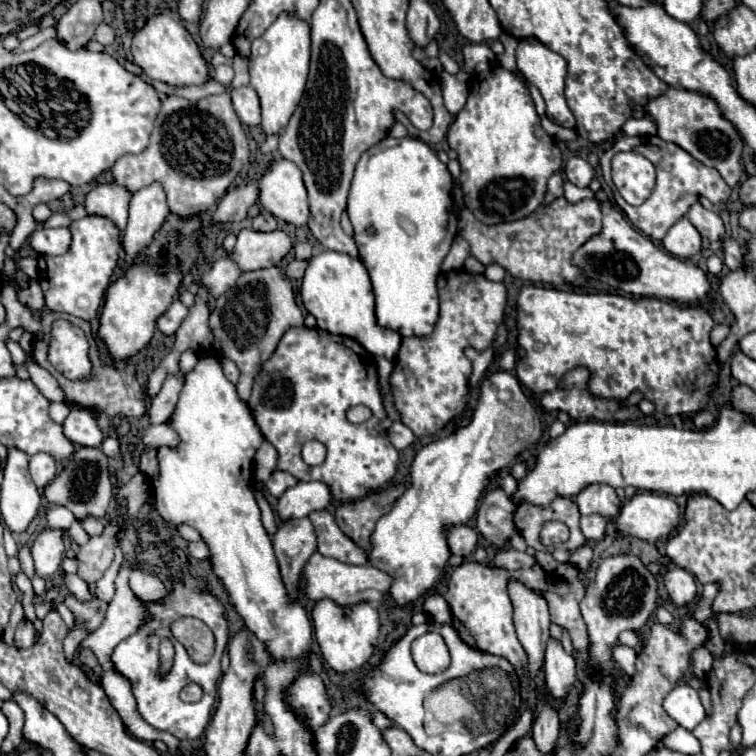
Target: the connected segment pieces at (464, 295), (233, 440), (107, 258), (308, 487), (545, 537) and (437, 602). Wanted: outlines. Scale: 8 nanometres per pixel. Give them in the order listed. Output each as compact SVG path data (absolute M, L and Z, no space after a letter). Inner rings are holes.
M466 270L442 272L438 276L438 294L440 318L434 332L426 338L402 338L390 378L402 422L416 438L442 430L466 408L466 384L472 374L472 362L466 358L464 348L488 348L496 338L496 328L502 322L506 306L506 288L502 282L490 282L482 274L470 274Z
M216 352L200 354L196 368L184 380L180 400L176 404L174 414L168 420L168 426L172 426L178 432L180 444L176 448L158 448L160 474L158 474L158 478L150 480L152 494L156 500L154 506L166 522L170 522L170 524L186 522L202 534L202 538L208 544L210 554L212 554L212 570L218 574L220 582L228 590L230 602L234 604L236 612L244 618L248 630L252 630L260 638L260 642L264 642L264 646L268 646L270 662L298 660L304 664L298 670L292 684L288 686L284 700L294 714L300 714L304 718L308 730L316 732L320 726L324 726L324 722L328 722L332 704L328 700L326 686L324 686L320 674L316 674L308 666L310 646L312 646L312 624L308 620L306 610L298 602L290 600L290 596L288 596L288 590L280 578L278 560L276 560L274 550L272 550L272 540L270 540L266 528L262 526L260 508L258 508L254 494L252 494L252 458L254 458L256 450L260 448L260 444L264 442L264 436L260 434L246 402L242 402L238 398L236 388L222 374L220 356Z
M86 216L74 220L70 226L72 244L62 256L40 256L38 258L38 282L44 290L46 306L54 312L72 314L84 320L92 320L104 300L104 292L110 284L110 276L120 256L120 232L102 216Z
M298 482L288 488L276 504L276 514L280 522L296 520L308 516L312 510L322 510L330 504L332 496L326 484L322 482Z
M546 522L542 526L542 532L540 532L540 540L546 544L546 546L552 546L552 544L560 544L564 538L568 538L568 528L562 524L562 522Z
M440 594L428 596L428 598L424 600L424 614L426 614L432 622L438 622L438 624L448 624L448 622L452 620L450 606L448 606L448 602L444 600L444 596L440 596Z

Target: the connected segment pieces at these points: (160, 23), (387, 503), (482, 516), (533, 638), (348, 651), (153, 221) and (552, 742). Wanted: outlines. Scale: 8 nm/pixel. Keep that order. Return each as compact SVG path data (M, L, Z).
M168 12L148 14L144 24L132 34L130 44L132 60L154 80L162 80L170 86L192 86L204 84L208 80L208 64L200 54L198 44L190 36L190 32L174 20Z
M392 486L382 492L372 492L372 494L364 496L362 500L338 506L336 522L338 522L340 530L344 530L344 534L348 538L352 538L352 542L356 542L356 546L360 546L362 550L368 552L370 550L370 534L374 530L374 524L378 522L378 518L382 514L386 514L390 510L394 500L402 492L404 492L402 486Z
M500 488L490 490L484 496L478 508L476 520L478 520L478 530L490 544L502 546L516 532L512 522L514 510L516 510L516 504L508 500Z
M510 582L508 592L514 604L514 626L522 648L528 654L528 674L536 678L544 666L544 650L550 638L548 604L538 594L520 582Z
M322 600L316 604L312 612L312 620L314 620L314 634L320 644L322 656L326 664L334 668L338 674L358 672L374 654L380 620L378 620L378 612L366 602L342 608L342 606L336 606L332 600Z
M150 184L132 194L130 218L122 236L126 268L136 264L140 250L144 250L148 242L152 242L154 234L164 224L168 212L170 210L166 206L166 194L160 184Z
M540 700L536 706L536 720L532 724L532 738L542 754L556 752L556 742L560 734L560 720L552 704Z

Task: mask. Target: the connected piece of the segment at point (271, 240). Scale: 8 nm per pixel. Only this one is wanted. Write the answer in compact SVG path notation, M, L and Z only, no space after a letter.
M250 228L240 230L234 250L228 254L242 272L276 266L290 252L292 240L286 232L254 232Z

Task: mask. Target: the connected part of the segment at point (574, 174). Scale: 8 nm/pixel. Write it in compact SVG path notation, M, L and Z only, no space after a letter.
M580 156L568 158L568 162L566 162L566 166L564 166L564 172L566 172L566 178L568 178L572 184L576 184L578 188L588 188L590 180L594 178L592 166L590 166L586 160L582 160Z

